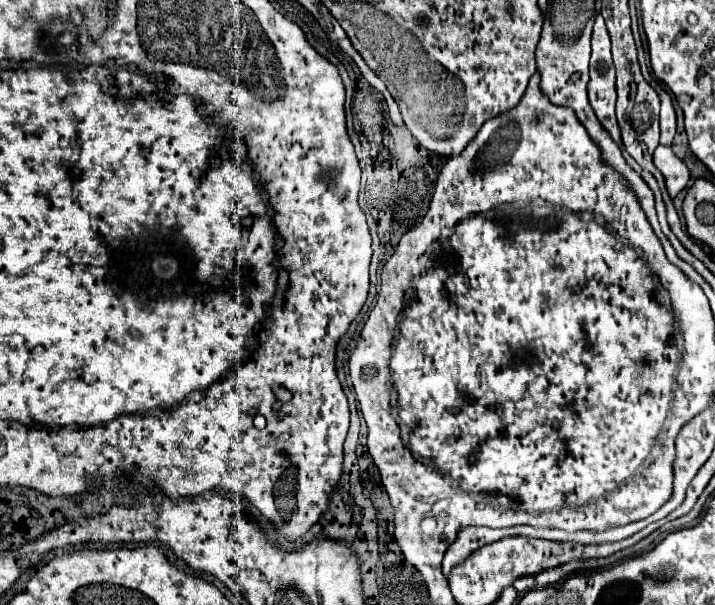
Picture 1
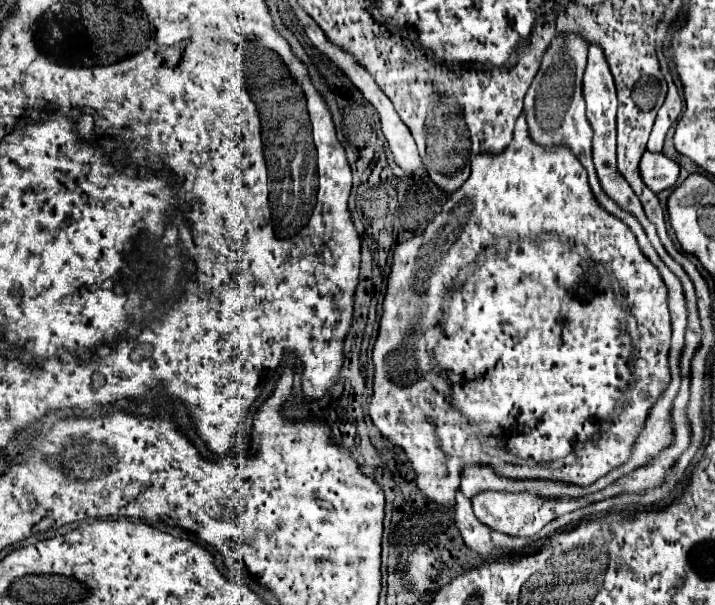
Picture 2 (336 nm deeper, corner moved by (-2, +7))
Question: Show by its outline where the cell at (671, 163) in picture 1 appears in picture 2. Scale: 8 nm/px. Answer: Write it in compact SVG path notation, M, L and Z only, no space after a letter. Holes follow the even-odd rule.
M644 152L642 160L640 160L640 174L642 180L646 182L646 186L650 190L654 190L656 194L662 190L668 190L676 184L678 180L678 164L670 158L666 158L664 154L658 152Z

